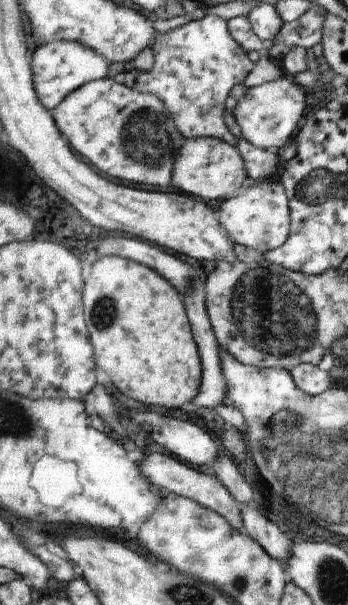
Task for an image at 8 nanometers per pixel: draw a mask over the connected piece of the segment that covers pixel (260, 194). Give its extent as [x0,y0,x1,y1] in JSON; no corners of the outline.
[219,182,289,254]

